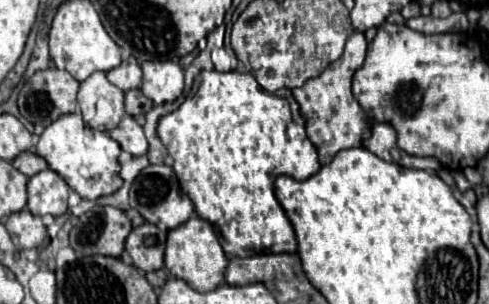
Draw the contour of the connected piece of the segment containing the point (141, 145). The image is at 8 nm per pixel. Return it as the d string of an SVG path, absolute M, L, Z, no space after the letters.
M125 115L123 121L109 135L121 145L123 151L129 151L131 155L145 155L147 153L149 145L147 145L143 127L131 115Z

